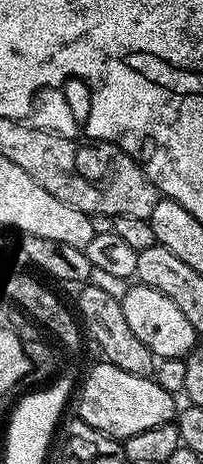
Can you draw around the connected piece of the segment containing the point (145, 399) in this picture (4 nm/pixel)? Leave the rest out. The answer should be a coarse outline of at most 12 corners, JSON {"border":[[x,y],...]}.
{"border":[[104,360],[78,420],[116,439],[176,420],[176,394]]}

